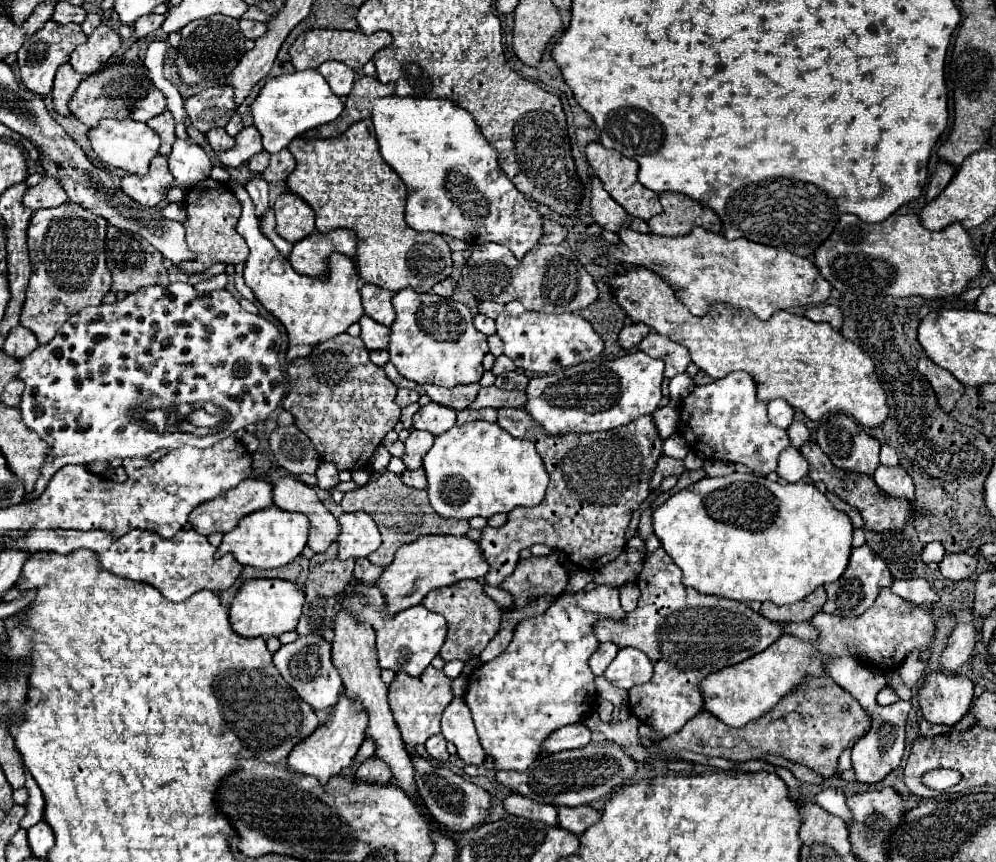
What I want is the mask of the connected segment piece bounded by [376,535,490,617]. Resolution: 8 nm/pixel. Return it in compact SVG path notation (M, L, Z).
M436 535L436 537L418 537L414 543L404 545L396 551L394 561L382 571L376 581L376 587L382 591L386 599L388 615L394 617L396 613L422 603L428 591L452 585L462 579L482 579L488 573L488 563L482 559L478 545L464 537L452 535Z

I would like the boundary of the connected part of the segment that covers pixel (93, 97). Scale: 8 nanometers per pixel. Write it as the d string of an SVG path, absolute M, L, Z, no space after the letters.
M114 65L114 67L104 67L100 73L94 73L86 77L74 97L70 99L70 113L80 119L86 127L96 127L100 119L112 117L112 119L126 119L130 117L128 113L128 103L134 99L140 99L146 91L152 91L154 85L148 79L146 67L136 67L136 65Z

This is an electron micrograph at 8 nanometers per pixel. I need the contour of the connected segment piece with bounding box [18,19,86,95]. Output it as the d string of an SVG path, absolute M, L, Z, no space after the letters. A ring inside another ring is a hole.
M52 19L46 21L46 25L36 31L18 51L18 67L20 67L20 79L26 85L26 89L34 95L48 95L52 91L54 83L54 73L62 63L68 63L70 51L74 47L82 45L86 41L86 35L80 25L70 23L70 25L58 25Z

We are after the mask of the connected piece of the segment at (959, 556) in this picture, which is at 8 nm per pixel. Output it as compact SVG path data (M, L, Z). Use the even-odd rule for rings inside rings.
M948 553L940 561L940 573L950 581L968 579L978 565L978 559L970 553Z

